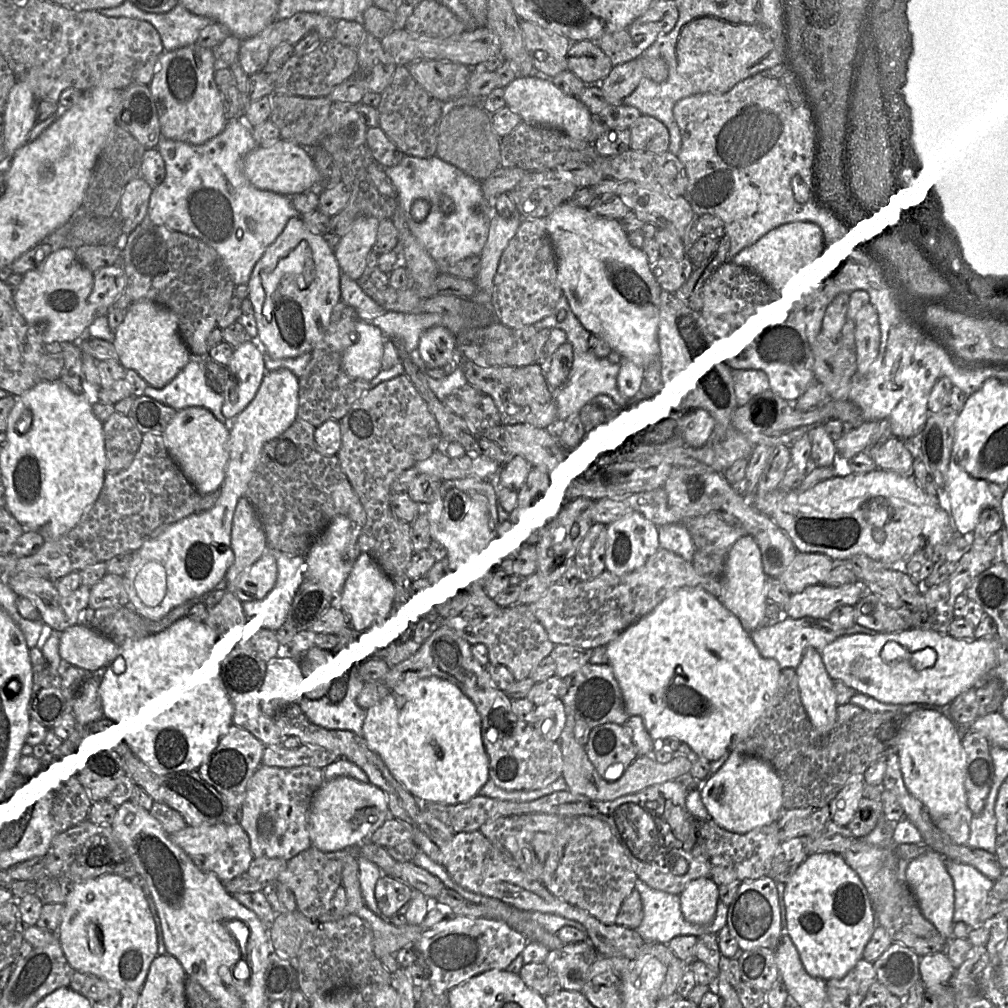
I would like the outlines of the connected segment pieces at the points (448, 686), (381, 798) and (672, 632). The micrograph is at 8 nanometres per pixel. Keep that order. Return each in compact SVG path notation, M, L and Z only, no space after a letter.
M427 677L404 679L390 693L365 710L362 737L376 752L393 777L418 801L440 804L465 803L479 794L489 780L488 757L481 738L481 717L474 703L453 683Z
M347 776L324 781L314 793L308 811L312 847L323 852L333 852L369 842L368 838L389 817L387 796L377 786Z
M700 587L678 589L650 613L631 624L606 646L608 664L613 669L629 716L640 716L642 718L645 729L654 742L665 738L676 738L690 746L694 757L703 757L710 762L718 760L731 749L732 745L743 741L748 736L749 729L766 712L772 704L772 698L778 691L781 674L781 667L778 662L772 658L763 657L751 640L750 633L743 628L740 620L728 611L718 598Z

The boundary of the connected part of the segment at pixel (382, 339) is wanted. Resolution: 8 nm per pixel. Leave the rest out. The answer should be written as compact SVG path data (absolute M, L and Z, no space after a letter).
M360 320L356 331L357 340L345 351L342 367L350 377L371 381L382 370L384 345L390 339L371 322Z

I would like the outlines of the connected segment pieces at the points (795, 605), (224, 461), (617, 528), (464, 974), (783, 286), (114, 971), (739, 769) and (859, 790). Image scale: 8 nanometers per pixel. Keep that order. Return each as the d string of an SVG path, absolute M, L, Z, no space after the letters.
M860 580L838 587L811 585L801 592L791 593L782 610L786 617L792 619L827 619L839 606L855 606L866 592L867 589Z
M191 406L179 410L163 433L165 446L186 477L201 495L218 491L226 475L229 461L230 430L212 412Z
M630 512L606 525L605 570L623 575L641 567L659 548L658 526L639 512Z
M456 916L446 923L424 929L413 948L418 954L416 964L425 966L429 973L429 986L435 994L443 994L482 973L505 971L528 942L503 921Z
M794 222L770 231L753 248L737 256L733 263L760 277L778 299L800 304L814 289L821 274L823 249L823 235L817 225Z
M103 874L73 887L64 902L57 937L68 963L75 971L92 973L120 991L126 988L140 991L150 964L158 955L155 921L141 889L116 874Z
M735 751L730 752L727 761L709 780L702 782L700 795L712 819L738 834L778 821L784 810L782 783L775 770L757 757Z
M863 774L853 775L829 803L831 820L836 825L846 827L851 821L863 797L863 785Z

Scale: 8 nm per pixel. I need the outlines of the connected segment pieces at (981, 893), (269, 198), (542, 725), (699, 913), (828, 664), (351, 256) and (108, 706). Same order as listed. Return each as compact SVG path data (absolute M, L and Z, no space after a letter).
M945 859L954 887L952 923L964 922L971 930L981 925L980 911L991 895L994 881L971 865Z
M241 116L239 120L228 120L225 128L220 134L201 145L193 145L186 142L175 141L161 137L158 142L157 149L161 153L165 162L166 176L160 185L153 188L148 207L148 215L145 218L149 219L155 225L164 226L170 230L182 232L189 236L195 237L212 247L222 258L236 286L241 284L248 284L255 264L263 256L266 249L283 232L290 218L300 216L299 212L294 208L290 197L275 193L273 191L258 189L253 186L245 177L242 171L243 158L257 146L258 144L252 136L252 129L246 124L245 116Z
M556 698L545 704L535 706L534 715L535 723L533 726L542 737L548 741L558 741L566 722L563 702Z
M697 878L679 894L684 918L693 924L707 925L715 917L719 902L719 886L711 878Z
M910 628L894 633L879 632L876 635L858 633L841 636L825 646L820 654L829 676L834 681L841 681L879 702L918 703L935 708L946 708L960 694L977 687L982 682L984 675L996 666L1002 648L997 638L973 638L972 641L966 641L931 630Z
M358 217L334 251L341 272L353 280L358 281L367 273L367 257L376 241L379 224L375 217Z
M183 617L159 633L119 646L118 656L106 667L103 681L99 686L104 722L117 729L126 738L129 747L151 769L184 768L197 770L202 760L217 747L219 739L227 733L232 723L233 706L220 680L218 651L218 635L211 627L205 623L196 622L189 617Z

